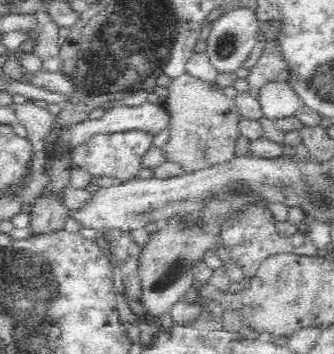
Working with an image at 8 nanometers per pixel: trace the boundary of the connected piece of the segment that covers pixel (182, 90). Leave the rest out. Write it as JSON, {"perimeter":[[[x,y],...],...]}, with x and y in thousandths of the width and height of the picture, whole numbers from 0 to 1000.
{"perimeter":[[[554,206],[530,226],[512,226],[503,251],[488,263],[494,302],[503,314],[506,393],[488,415],[500,449],[548,460],[554,486],[596,477],[602,469],[635,463],[647,455],[677,452],[704,435],[701,407],[716,387],[710,331],[716,319],[698,297],[692,277],[674,268],[662,249],[647,240],[620,237]]]}

